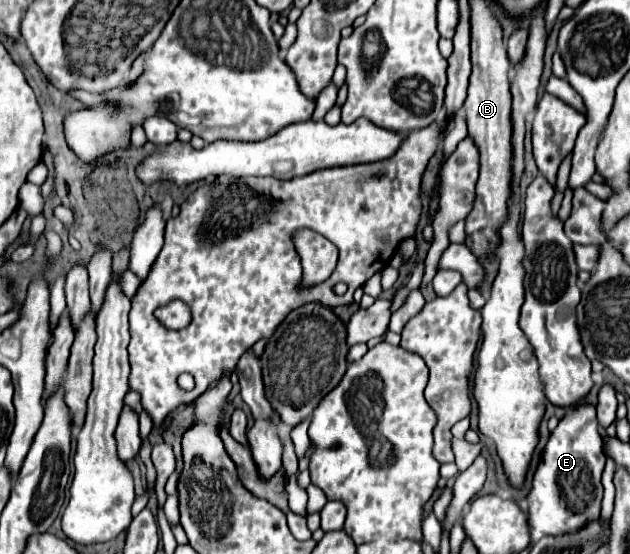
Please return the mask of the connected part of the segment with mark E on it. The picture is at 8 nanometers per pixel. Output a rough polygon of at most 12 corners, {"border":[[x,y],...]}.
{"border":[[596,406],[552,432],[528,494],[548,536],[600,516],[606,456]]}

